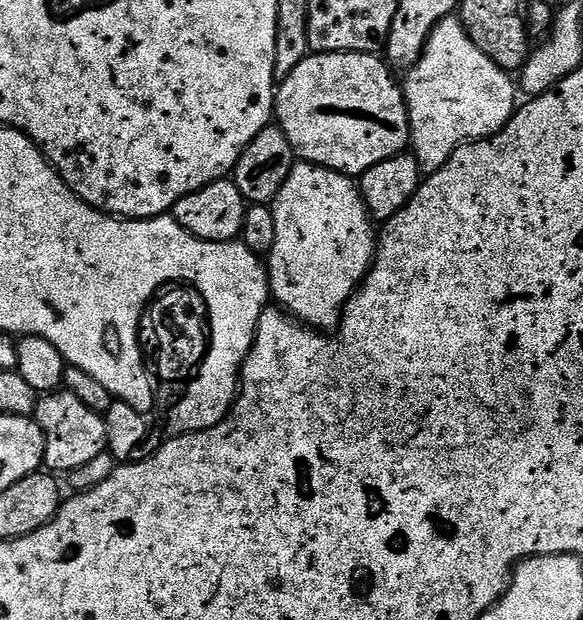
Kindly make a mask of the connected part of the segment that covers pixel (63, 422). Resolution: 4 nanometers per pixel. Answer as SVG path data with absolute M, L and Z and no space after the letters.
M61 389L45 394L37 402L34 418L36 424L44 430L44 467L49 472L71 473L94 461L94 457L105 454L108 438L103 414L86 409L86 405L82 405L74 393Z

